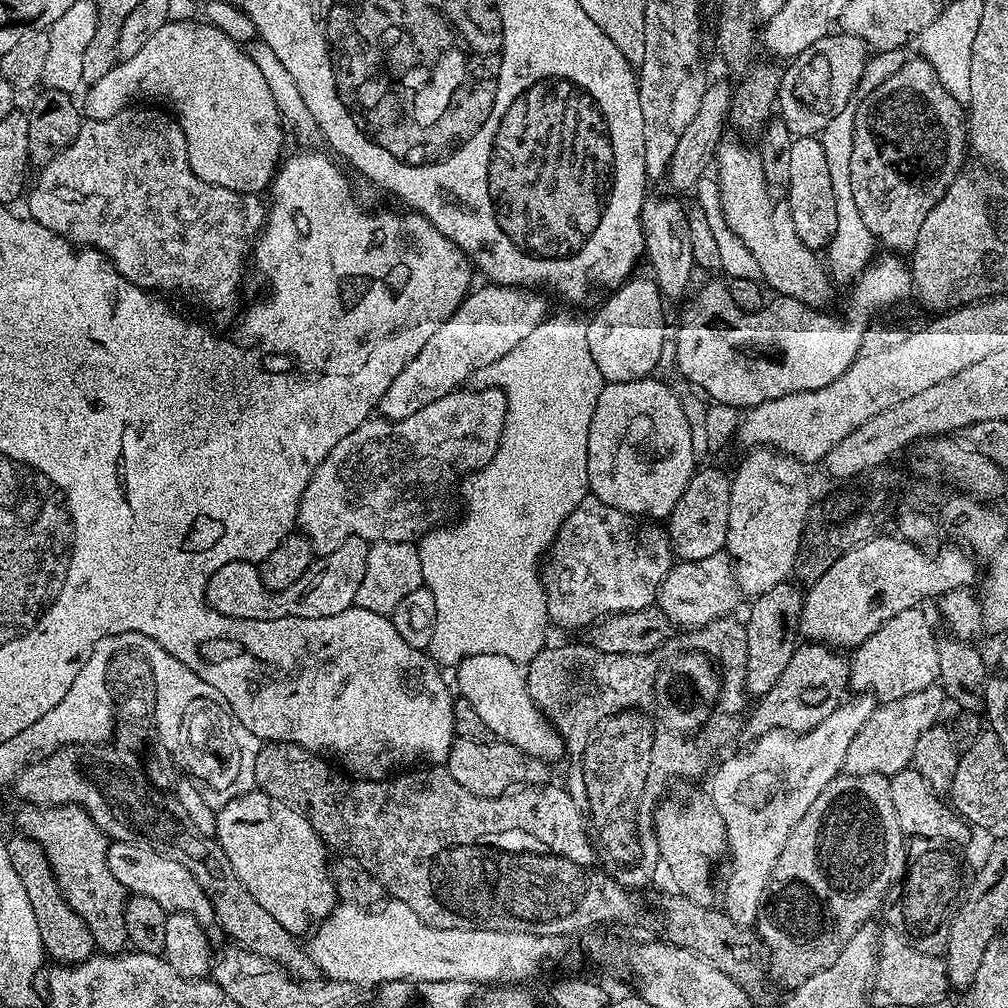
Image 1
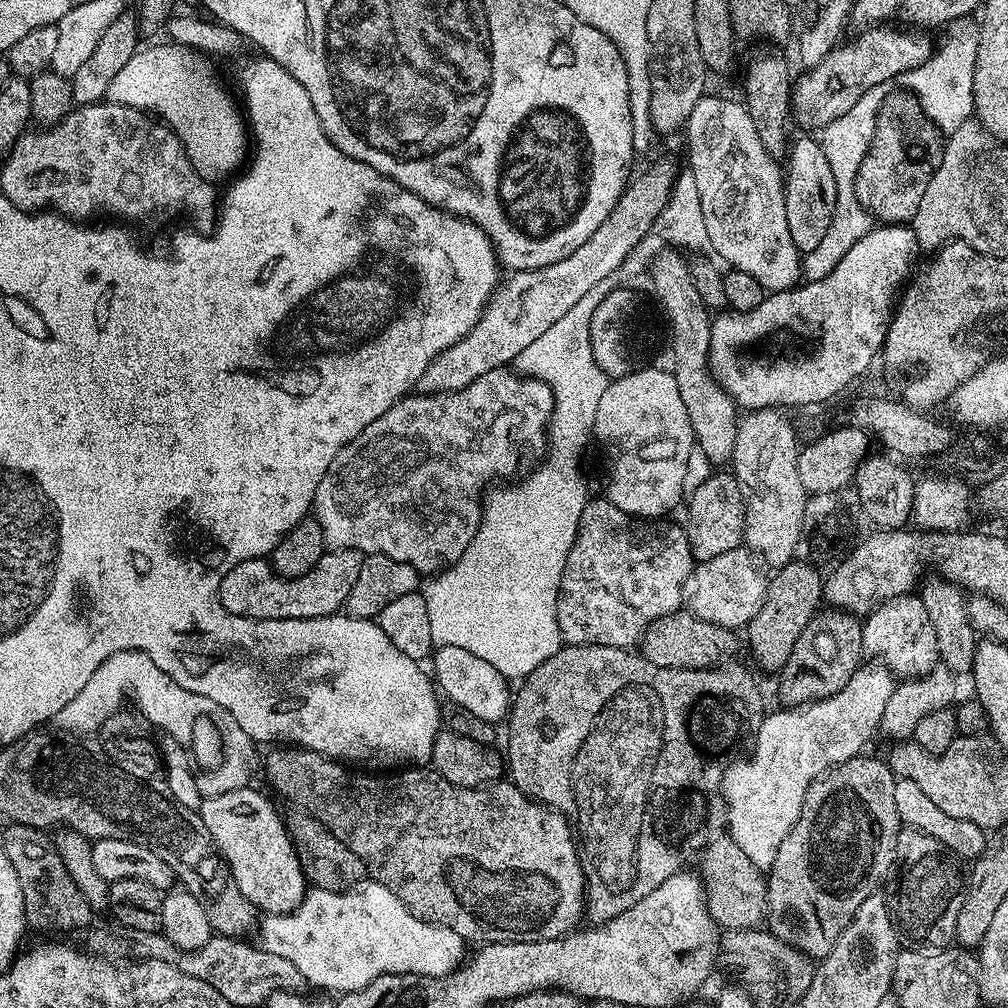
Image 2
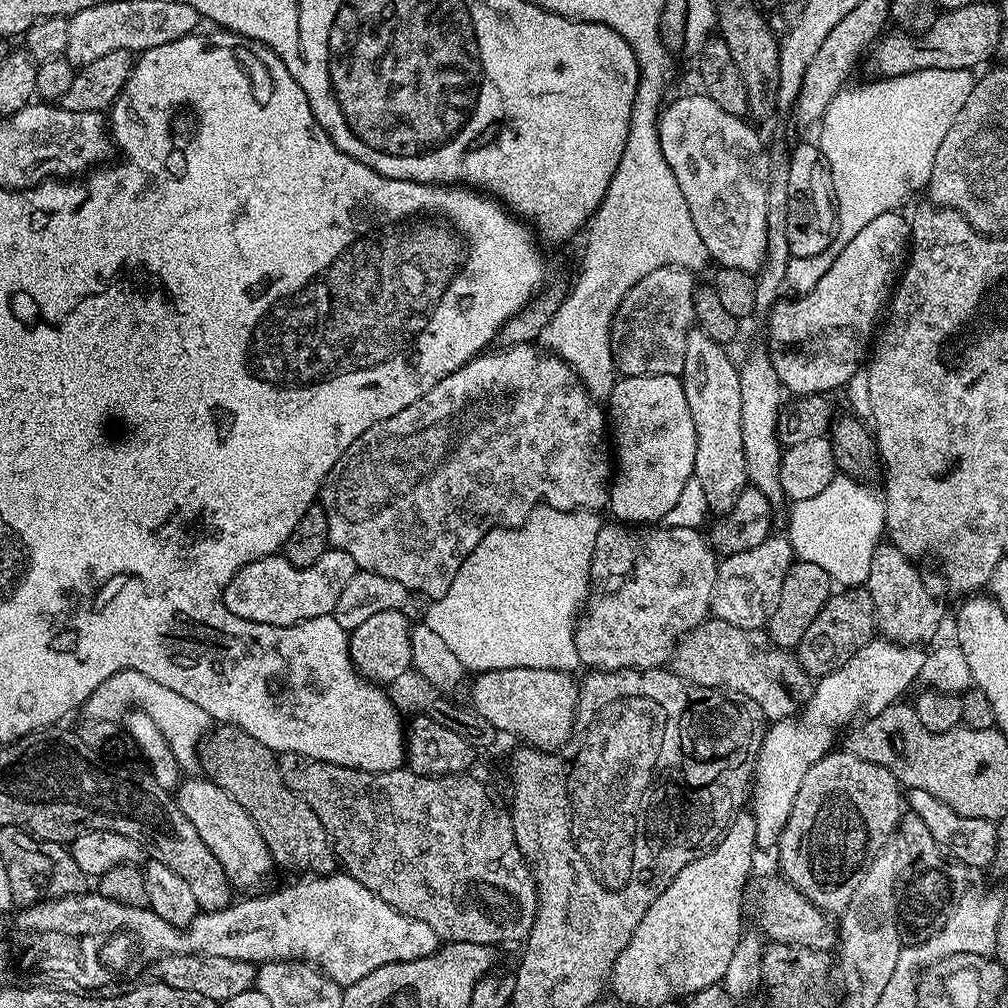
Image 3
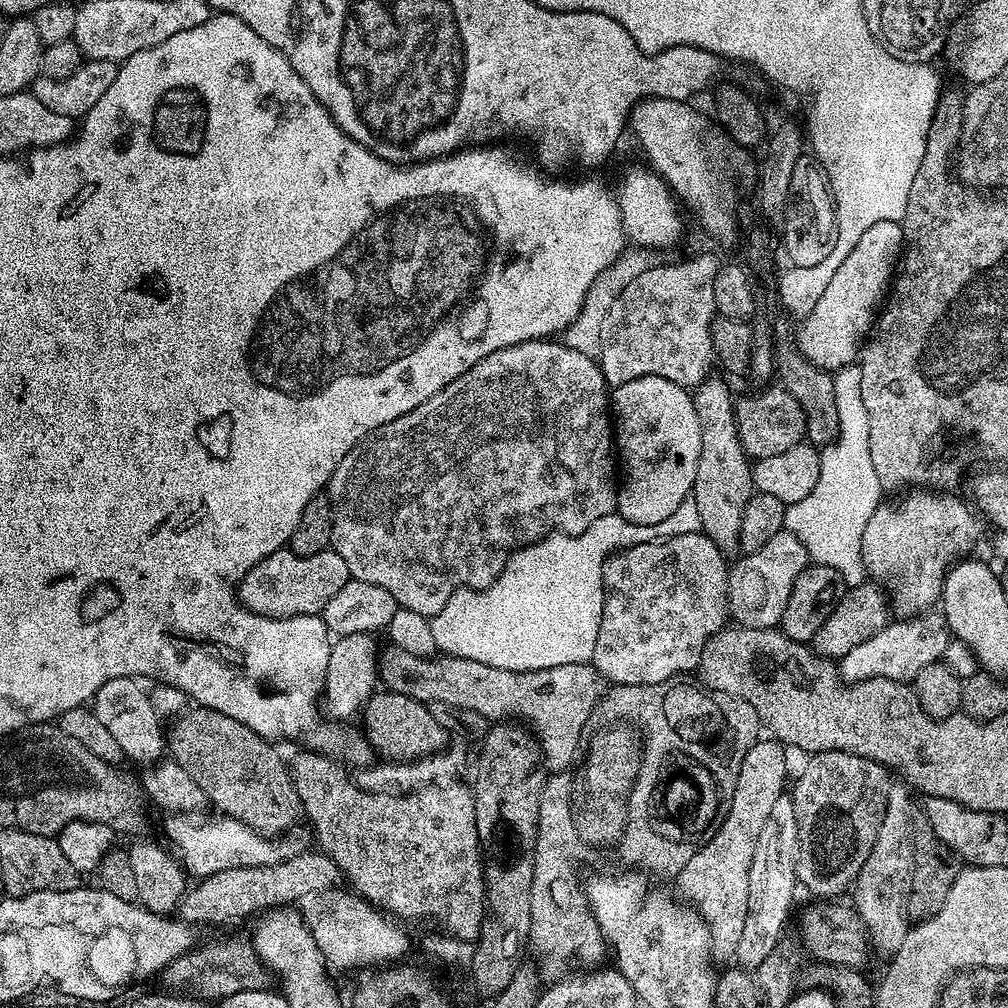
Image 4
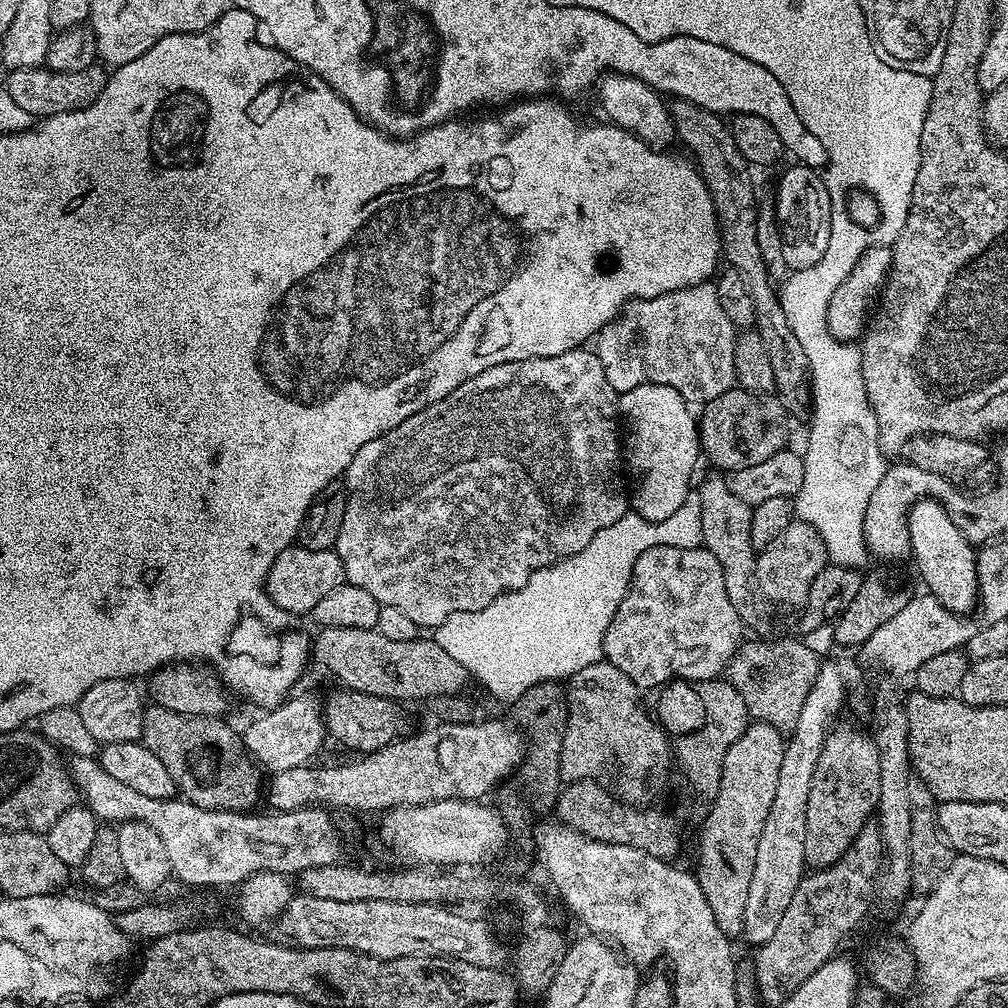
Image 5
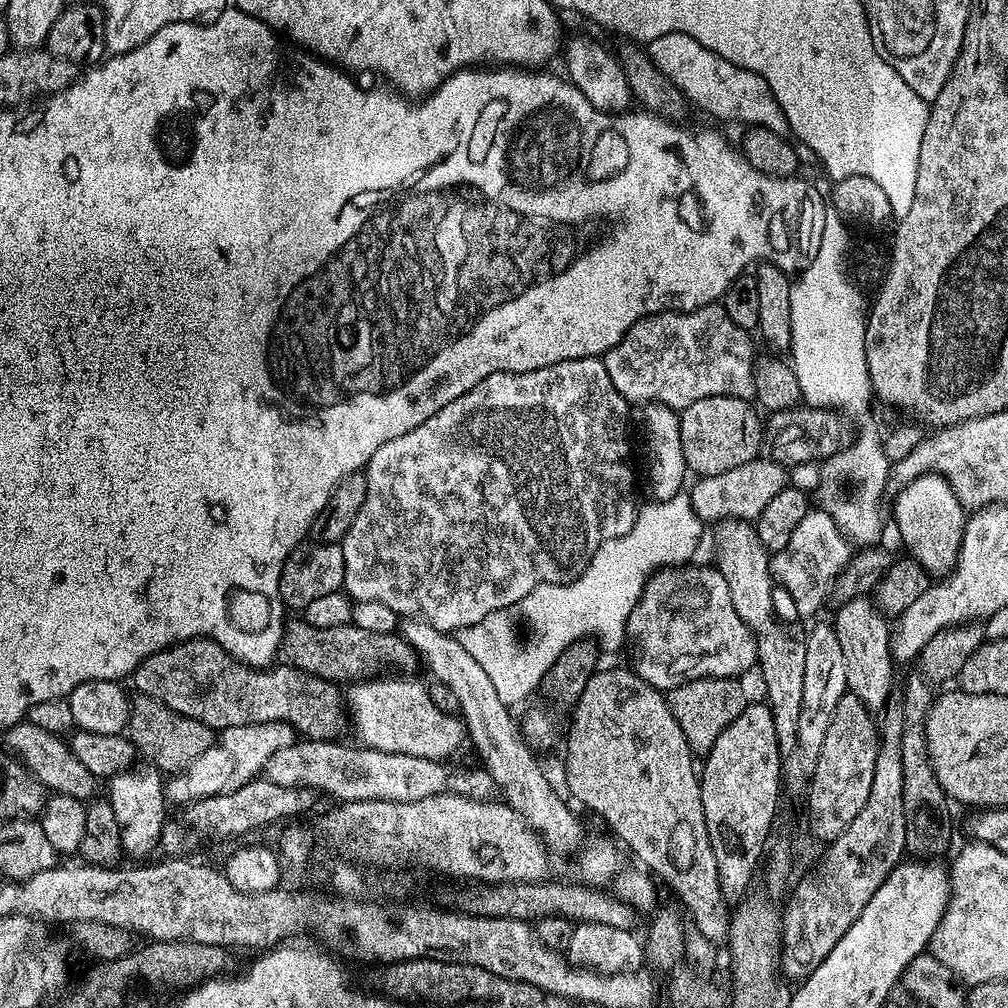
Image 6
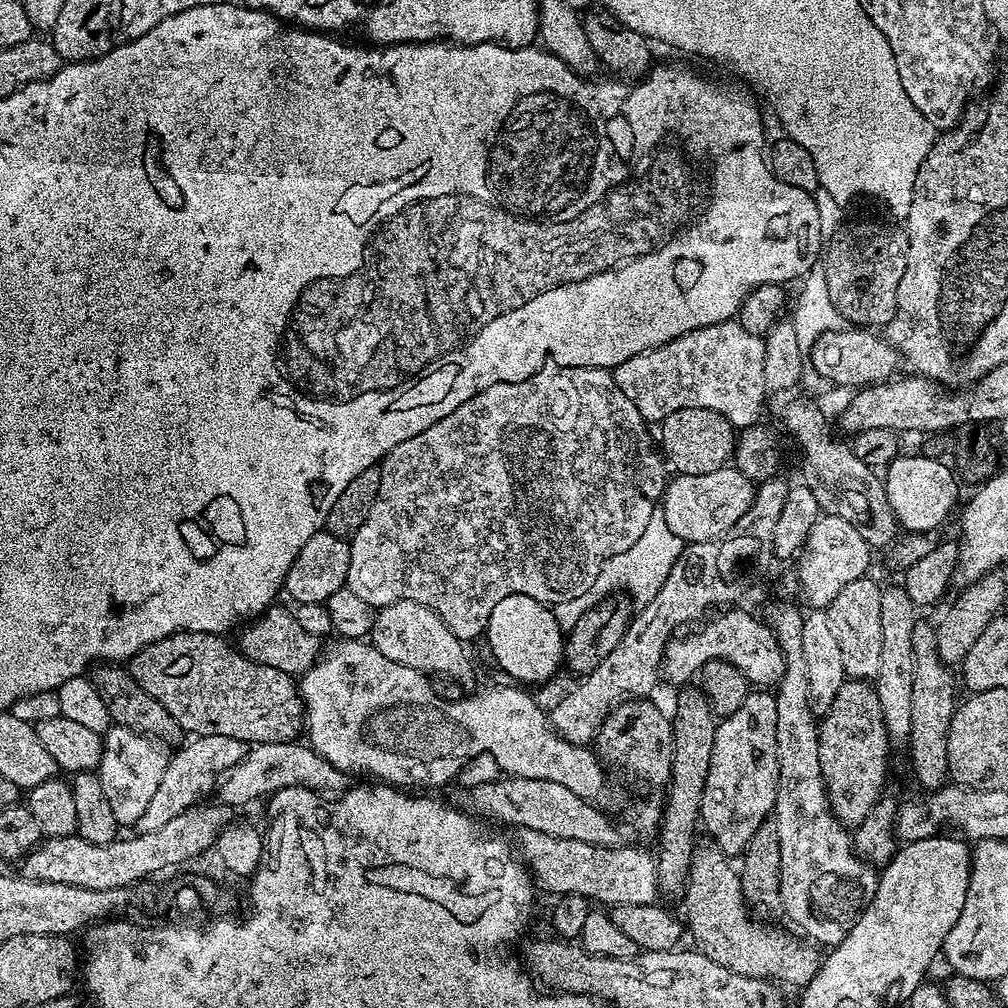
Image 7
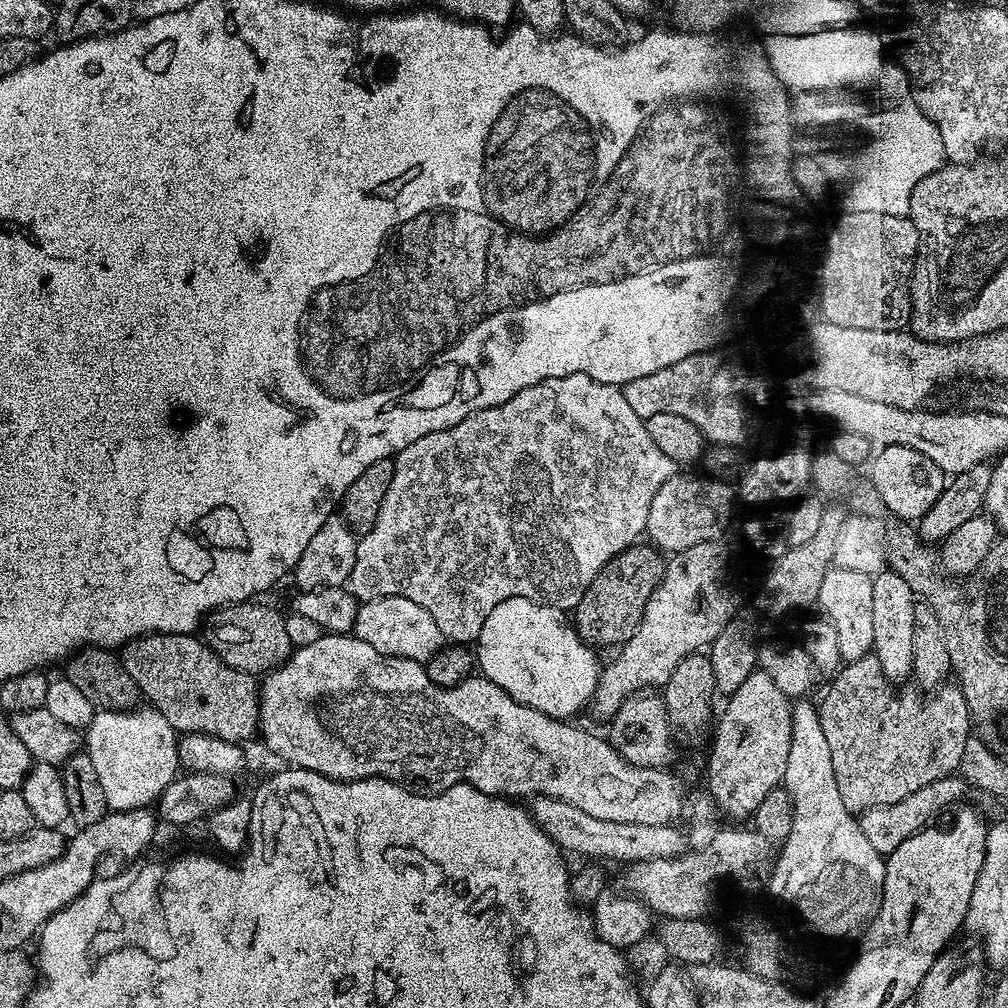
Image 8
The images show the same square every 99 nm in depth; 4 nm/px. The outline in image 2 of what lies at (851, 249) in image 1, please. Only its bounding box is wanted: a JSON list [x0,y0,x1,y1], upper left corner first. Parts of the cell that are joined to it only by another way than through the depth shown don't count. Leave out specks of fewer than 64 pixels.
[802,91,881,281]

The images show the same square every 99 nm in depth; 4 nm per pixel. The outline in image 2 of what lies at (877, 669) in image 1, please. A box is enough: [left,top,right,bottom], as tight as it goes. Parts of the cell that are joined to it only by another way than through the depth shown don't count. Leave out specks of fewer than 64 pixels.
[863,595,940,677]

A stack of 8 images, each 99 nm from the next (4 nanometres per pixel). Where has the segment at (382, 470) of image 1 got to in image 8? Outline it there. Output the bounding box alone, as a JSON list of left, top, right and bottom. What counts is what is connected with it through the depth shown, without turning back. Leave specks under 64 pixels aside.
[347,372,678,646]

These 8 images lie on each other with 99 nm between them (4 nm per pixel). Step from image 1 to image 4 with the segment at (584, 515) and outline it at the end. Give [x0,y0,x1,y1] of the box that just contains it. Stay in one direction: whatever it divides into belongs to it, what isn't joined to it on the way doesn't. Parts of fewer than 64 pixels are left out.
[591,532,730,684]

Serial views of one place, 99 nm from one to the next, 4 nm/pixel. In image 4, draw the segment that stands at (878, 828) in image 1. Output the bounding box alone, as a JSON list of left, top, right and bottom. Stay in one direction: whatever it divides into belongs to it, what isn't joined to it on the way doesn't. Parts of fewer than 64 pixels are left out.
[790,752,890,898]

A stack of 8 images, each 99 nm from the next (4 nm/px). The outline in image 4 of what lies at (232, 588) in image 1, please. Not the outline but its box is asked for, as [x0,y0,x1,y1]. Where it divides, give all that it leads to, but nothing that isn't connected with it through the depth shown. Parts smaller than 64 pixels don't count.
[238,547,349,620]

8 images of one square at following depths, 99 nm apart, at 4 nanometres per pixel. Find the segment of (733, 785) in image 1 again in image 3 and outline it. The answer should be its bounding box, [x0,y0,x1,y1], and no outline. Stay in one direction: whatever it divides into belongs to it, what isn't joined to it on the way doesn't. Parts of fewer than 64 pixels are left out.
[750,638,925,845]

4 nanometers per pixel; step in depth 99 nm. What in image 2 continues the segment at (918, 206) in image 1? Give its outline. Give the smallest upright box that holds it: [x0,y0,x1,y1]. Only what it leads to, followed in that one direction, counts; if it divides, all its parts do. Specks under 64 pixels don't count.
[856,93,942,225]

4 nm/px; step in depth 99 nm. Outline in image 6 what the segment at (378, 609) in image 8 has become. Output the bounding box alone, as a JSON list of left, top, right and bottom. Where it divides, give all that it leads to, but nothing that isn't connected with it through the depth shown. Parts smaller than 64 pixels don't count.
[402,619,585,853]

